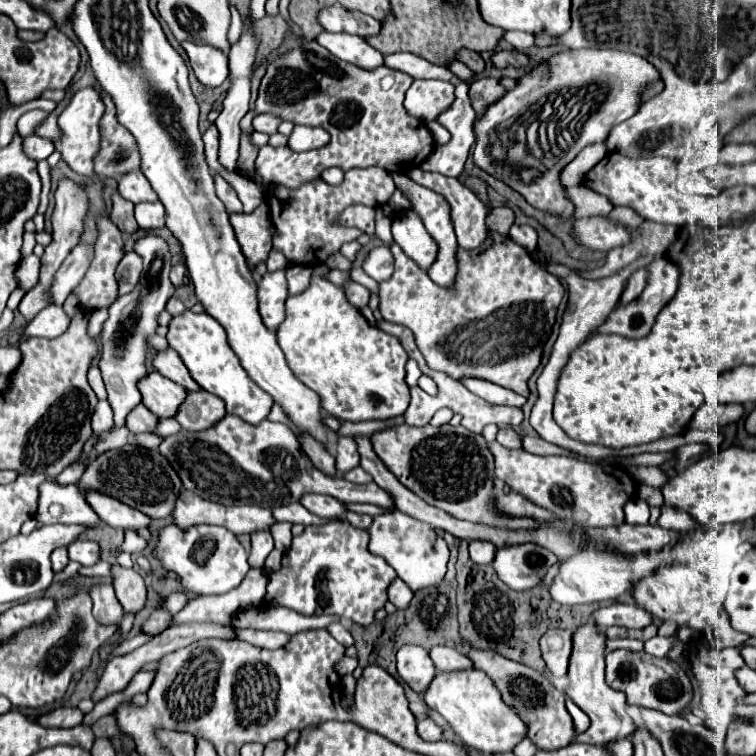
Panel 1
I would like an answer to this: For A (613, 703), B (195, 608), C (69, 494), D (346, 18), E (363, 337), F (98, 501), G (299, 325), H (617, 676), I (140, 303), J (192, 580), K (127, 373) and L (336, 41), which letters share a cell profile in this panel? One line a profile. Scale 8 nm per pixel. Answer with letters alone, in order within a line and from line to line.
A
B
C
D
E G
F
H
I K
J
L

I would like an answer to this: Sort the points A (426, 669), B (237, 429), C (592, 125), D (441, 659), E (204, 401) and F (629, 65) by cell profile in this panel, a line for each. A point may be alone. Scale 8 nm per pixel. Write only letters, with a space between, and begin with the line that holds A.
A
B
C F
D
E

